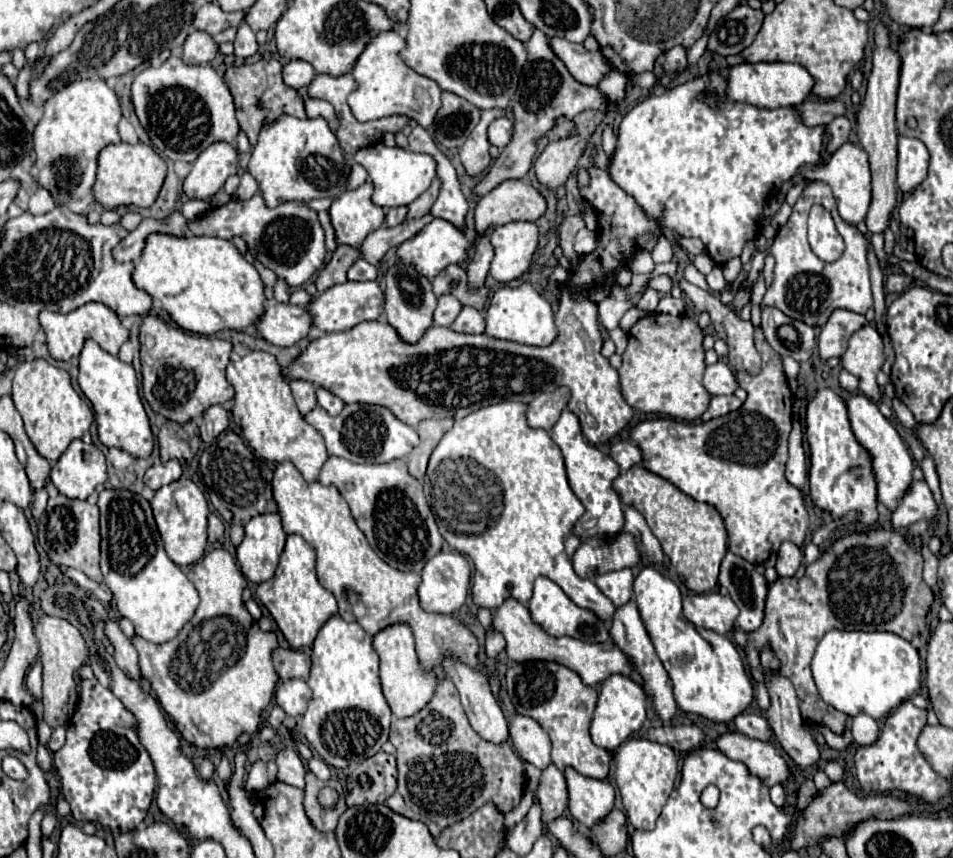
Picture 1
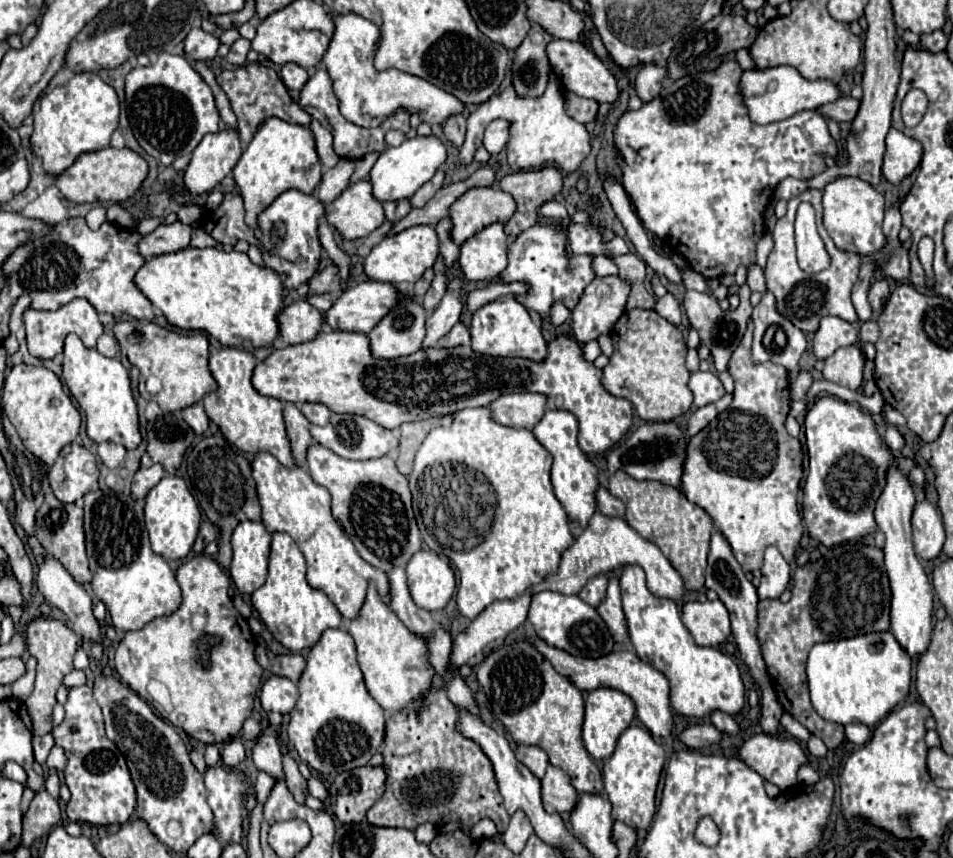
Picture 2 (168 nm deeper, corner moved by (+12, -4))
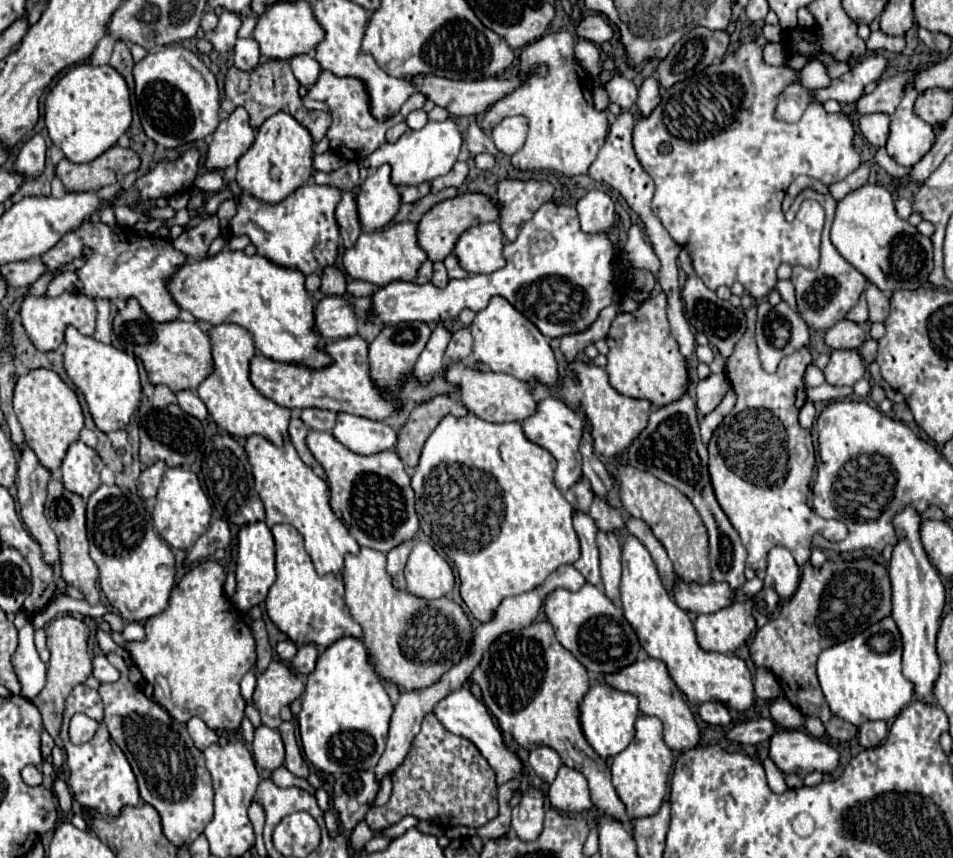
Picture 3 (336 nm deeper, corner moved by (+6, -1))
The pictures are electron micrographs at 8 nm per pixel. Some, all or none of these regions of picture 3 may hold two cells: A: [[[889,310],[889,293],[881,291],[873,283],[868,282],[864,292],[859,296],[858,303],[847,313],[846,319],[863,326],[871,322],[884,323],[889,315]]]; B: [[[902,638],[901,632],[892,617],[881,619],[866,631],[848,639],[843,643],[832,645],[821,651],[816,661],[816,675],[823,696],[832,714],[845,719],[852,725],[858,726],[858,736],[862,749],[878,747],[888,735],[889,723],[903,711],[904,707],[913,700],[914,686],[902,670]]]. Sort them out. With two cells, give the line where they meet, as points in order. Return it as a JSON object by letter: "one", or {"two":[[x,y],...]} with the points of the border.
{"A":{"two":[[864,291],[867,307],[869,322]]},"B":{"two":[[888,723],[882,719],[875,719],[867,720],[858,726]]}}

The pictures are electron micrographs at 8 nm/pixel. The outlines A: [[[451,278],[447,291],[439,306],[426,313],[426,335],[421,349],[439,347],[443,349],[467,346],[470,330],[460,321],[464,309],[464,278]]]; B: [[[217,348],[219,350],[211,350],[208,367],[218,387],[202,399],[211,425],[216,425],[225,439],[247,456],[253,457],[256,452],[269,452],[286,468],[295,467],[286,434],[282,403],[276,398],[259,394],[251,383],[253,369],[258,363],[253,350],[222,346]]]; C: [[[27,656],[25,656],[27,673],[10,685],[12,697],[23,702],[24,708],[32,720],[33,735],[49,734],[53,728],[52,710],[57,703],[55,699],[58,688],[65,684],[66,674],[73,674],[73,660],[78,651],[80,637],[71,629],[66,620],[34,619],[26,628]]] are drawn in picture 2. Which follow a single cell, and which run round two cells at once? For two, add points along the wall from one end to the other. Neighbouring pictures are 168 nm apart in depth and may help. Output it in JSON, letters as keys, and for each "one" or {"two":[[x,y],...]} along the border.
{"A":{"two":[[460,321],[436,343],[436,346]]},"B":"one","C":{"two":[[27,655],[30,654],[35,658],[35,679],[30,694],[22,701]]}}

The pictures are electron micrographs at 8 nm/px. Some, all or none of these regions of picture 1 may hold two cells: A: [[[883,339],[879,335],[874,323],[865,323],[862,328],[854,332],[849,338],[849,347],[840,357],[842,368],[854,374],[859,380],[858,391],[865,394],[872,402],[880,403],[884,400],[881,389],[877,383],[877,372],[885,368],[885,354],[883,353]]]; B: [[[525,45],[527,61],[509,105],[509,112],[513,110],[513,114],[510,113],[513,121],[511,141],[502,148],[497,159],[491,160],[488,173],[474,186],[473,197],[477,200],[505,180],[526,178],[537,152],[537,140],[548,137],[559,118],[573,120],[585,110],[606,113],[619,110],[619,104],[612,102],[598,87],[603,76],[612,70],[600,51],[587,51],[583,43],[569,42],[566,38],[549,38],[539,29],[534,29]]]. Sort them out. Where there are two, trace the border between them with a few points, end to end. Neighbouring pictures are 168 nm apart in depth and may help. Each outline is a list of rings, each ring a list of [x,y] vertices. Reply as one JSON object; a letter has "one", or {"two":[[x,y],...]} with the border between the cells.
{"A":"one","B":{"two":[[550,38],[548,42],[549,47],[566,69],[578,81],[597,86]]}}

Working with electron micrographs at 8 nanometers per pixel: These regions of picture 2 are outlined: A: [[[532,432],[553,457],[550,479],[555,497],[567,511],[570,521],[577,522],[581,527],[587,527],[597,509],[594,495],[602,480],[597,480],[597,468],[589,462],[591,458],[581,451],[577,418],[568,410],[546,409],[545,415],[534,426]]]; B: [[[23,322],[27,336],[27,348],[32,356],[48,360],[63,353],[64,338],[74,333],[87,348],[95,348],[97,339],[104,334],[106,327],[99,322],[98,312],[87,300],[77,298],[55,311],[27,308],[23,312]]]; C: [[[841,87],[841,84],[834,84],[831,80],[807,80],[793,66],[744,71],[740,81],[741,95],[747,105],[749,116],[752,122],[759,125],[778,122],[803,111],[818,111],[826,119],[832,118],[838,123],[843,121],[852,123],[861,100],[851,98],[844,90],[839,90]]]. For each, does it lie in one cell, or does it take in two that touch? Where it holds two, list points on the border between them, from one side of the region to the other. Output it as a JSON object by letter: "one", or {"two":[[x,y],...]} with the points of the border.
{"A":"one","B":"one","C":{"two":[[844,93],[835,101],[824,103],[818,110]]}}

